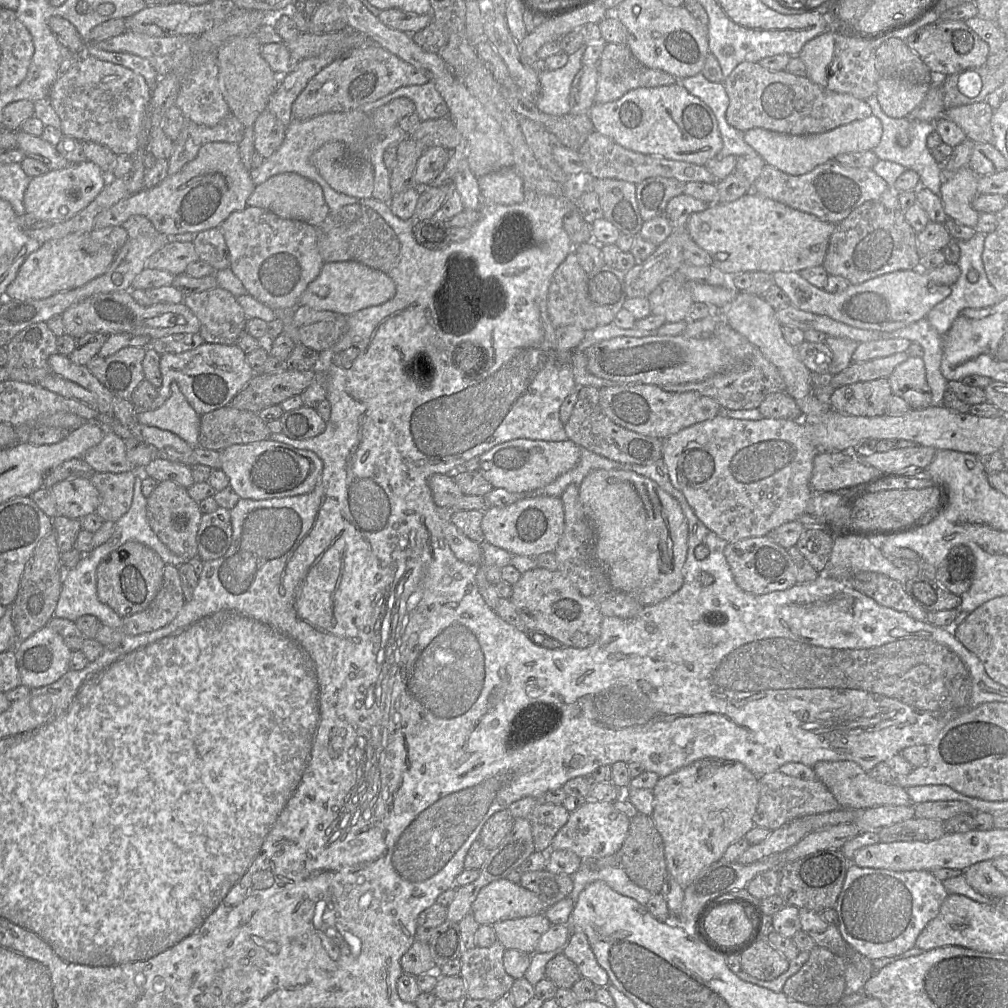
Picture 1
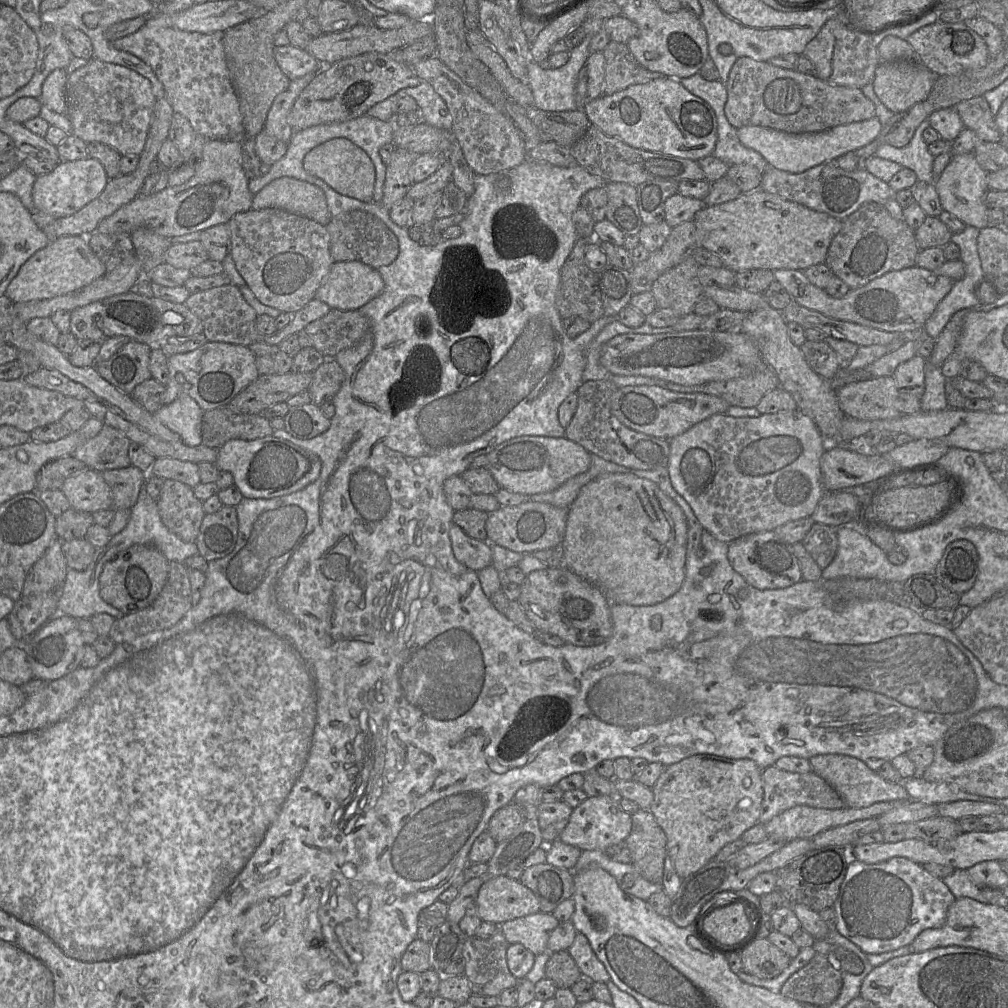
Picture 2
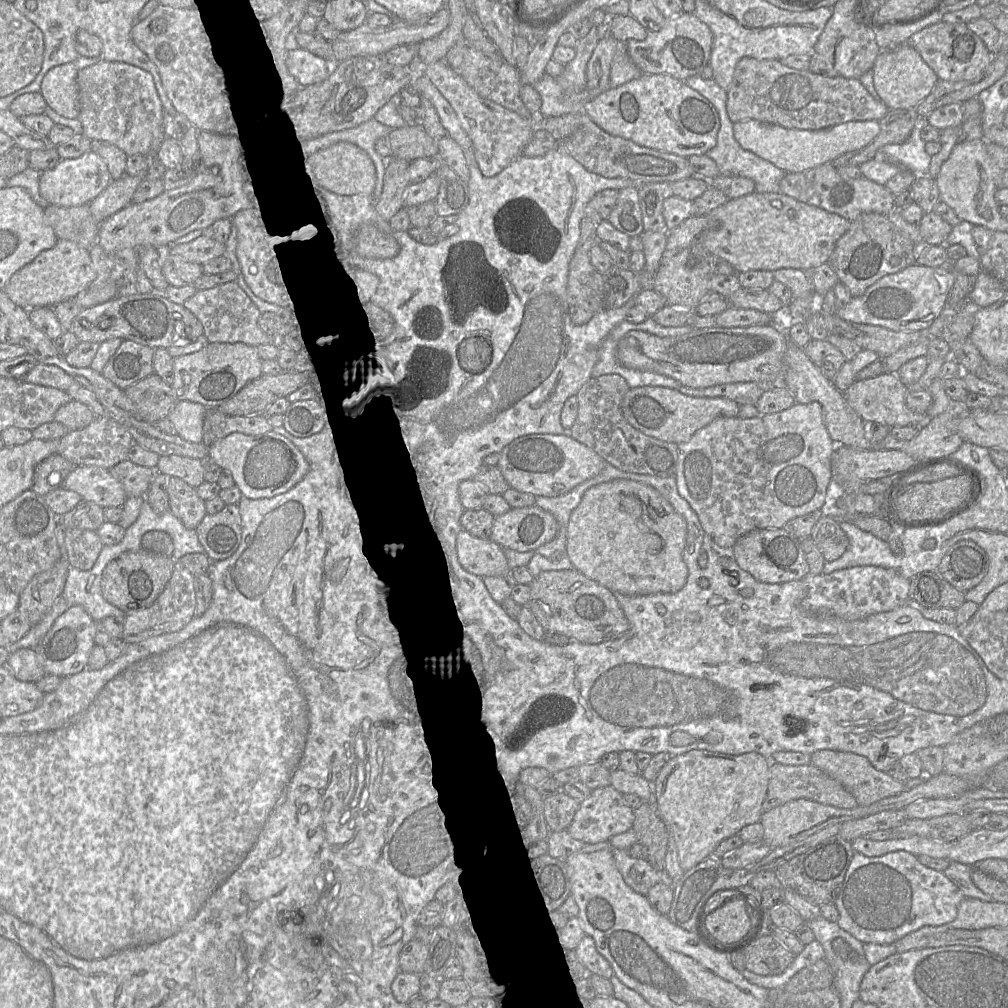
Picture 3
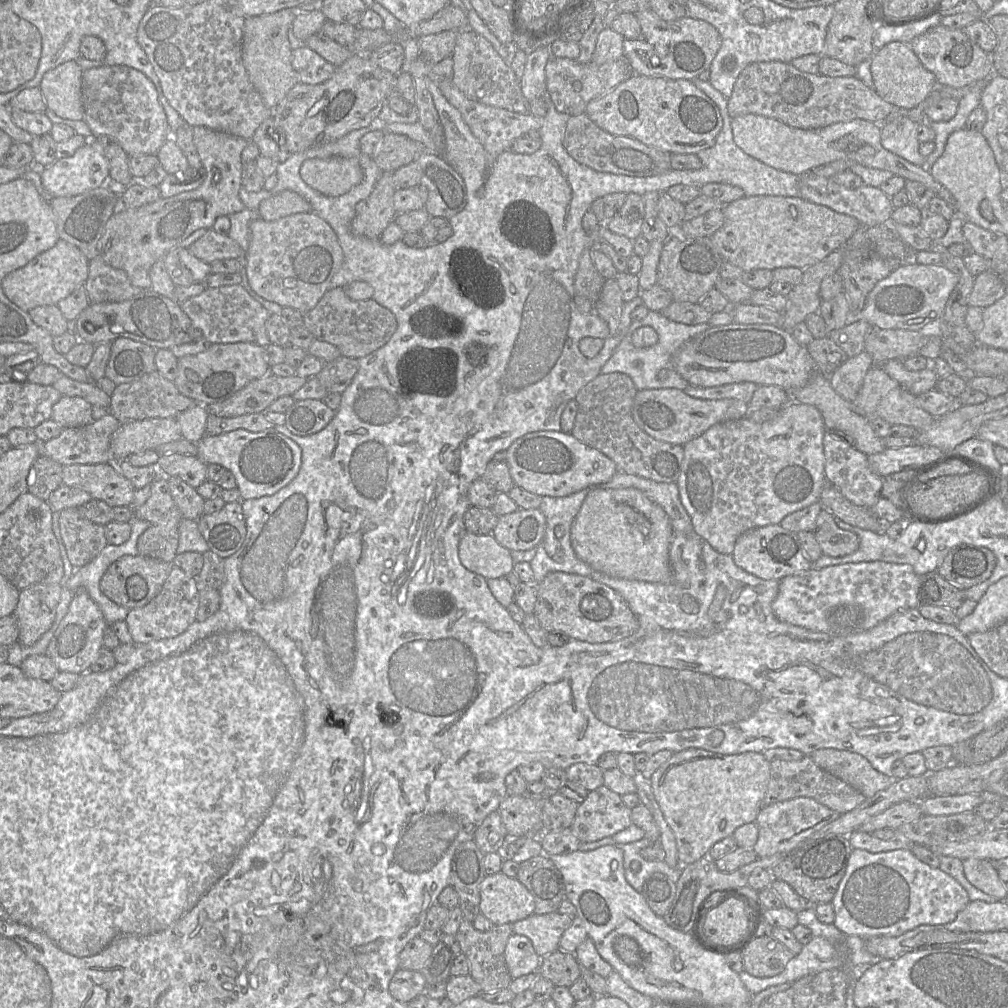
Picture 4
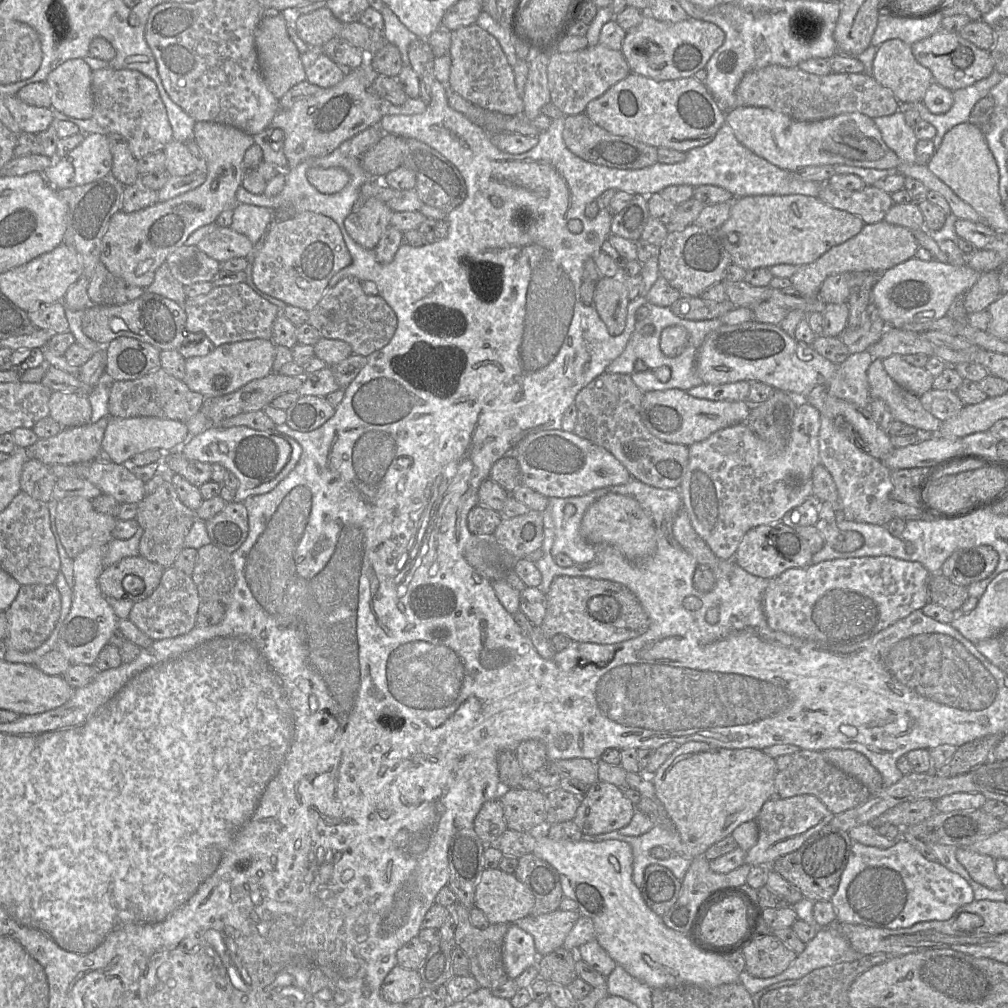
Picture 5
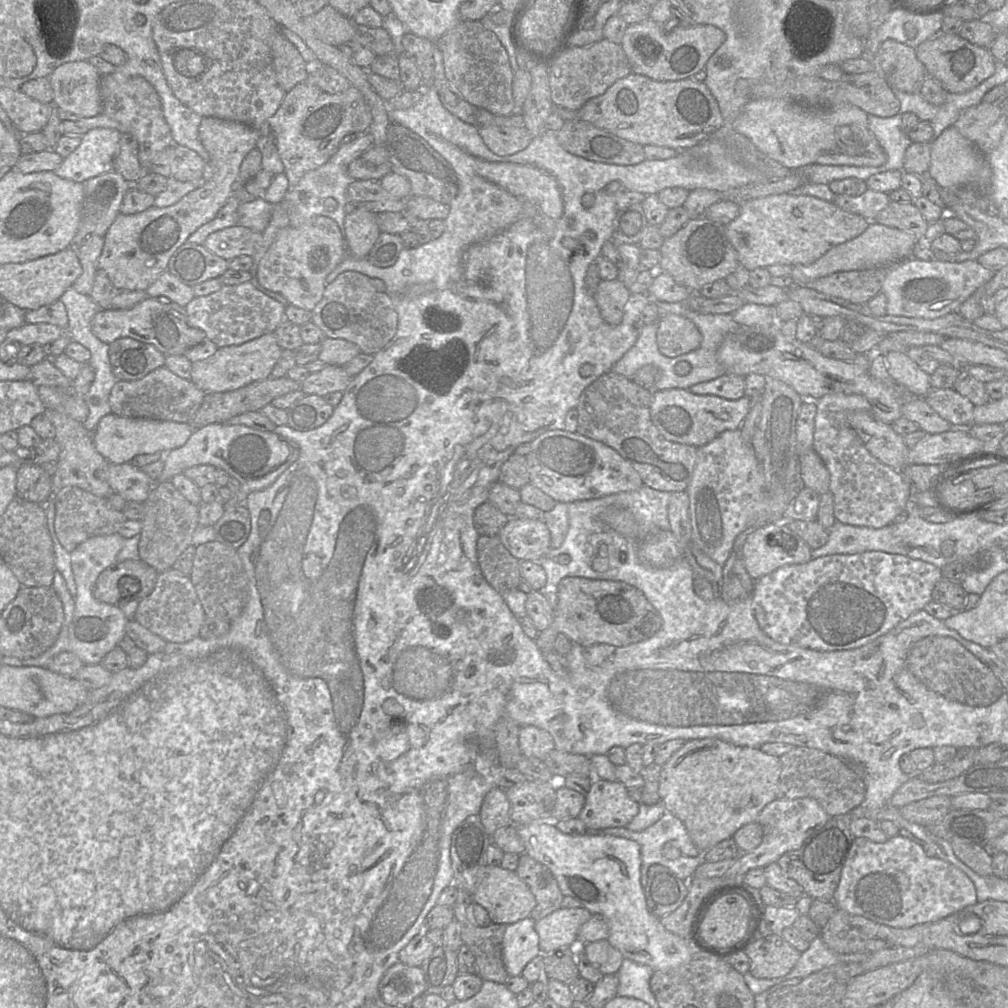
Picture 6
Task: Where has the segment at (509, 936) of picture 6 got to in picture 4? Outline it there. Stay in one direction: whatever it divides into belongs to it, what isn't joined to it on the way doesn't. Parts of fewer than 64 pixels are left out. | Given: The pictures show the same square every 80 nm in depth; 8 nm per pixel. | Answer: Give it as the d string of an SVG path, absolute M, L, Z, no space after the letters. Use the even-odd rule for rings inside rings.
M511 934L505 948L505 961L513 979L530 973L537 973L541 957L535 952L529 938Z

